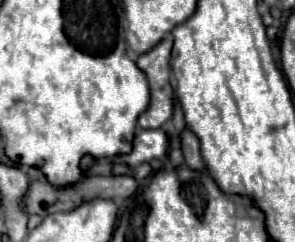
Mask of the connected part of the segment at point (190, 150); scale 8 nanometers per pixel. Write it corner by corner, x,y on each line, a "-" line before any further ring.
184,130
182,134
182,154
186,166
192,166
192,170
204,170
204,162
200,156
200,142
190,130

